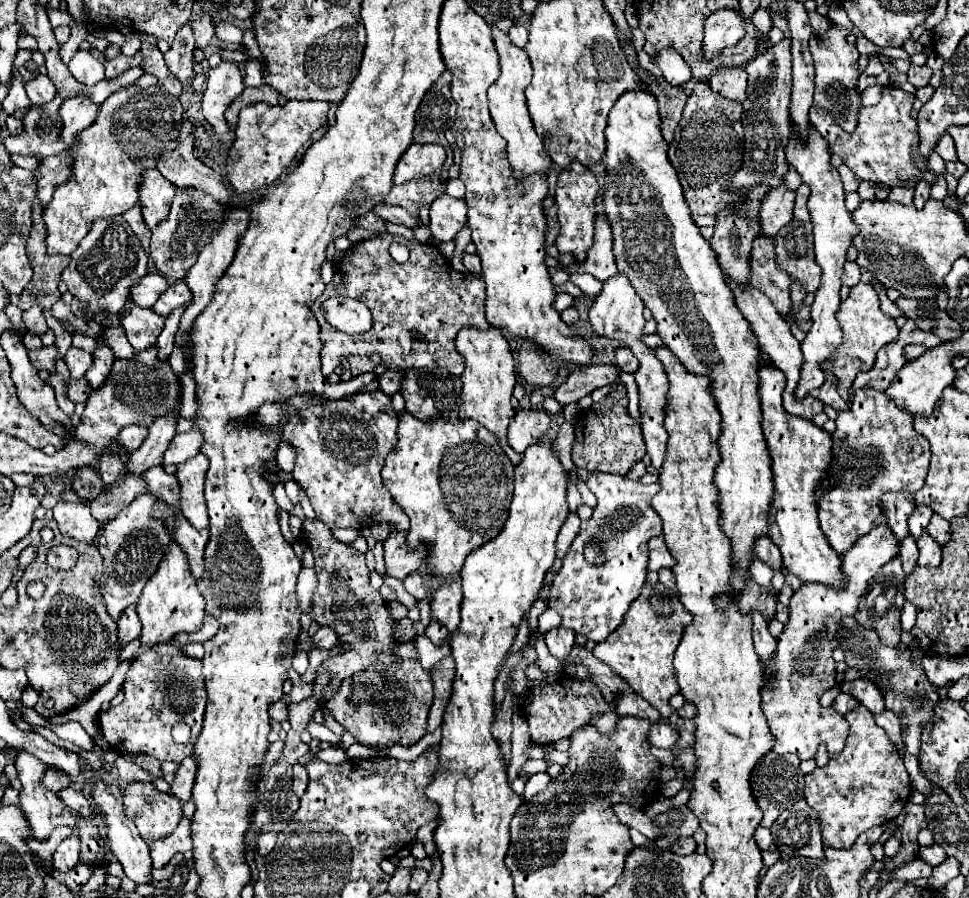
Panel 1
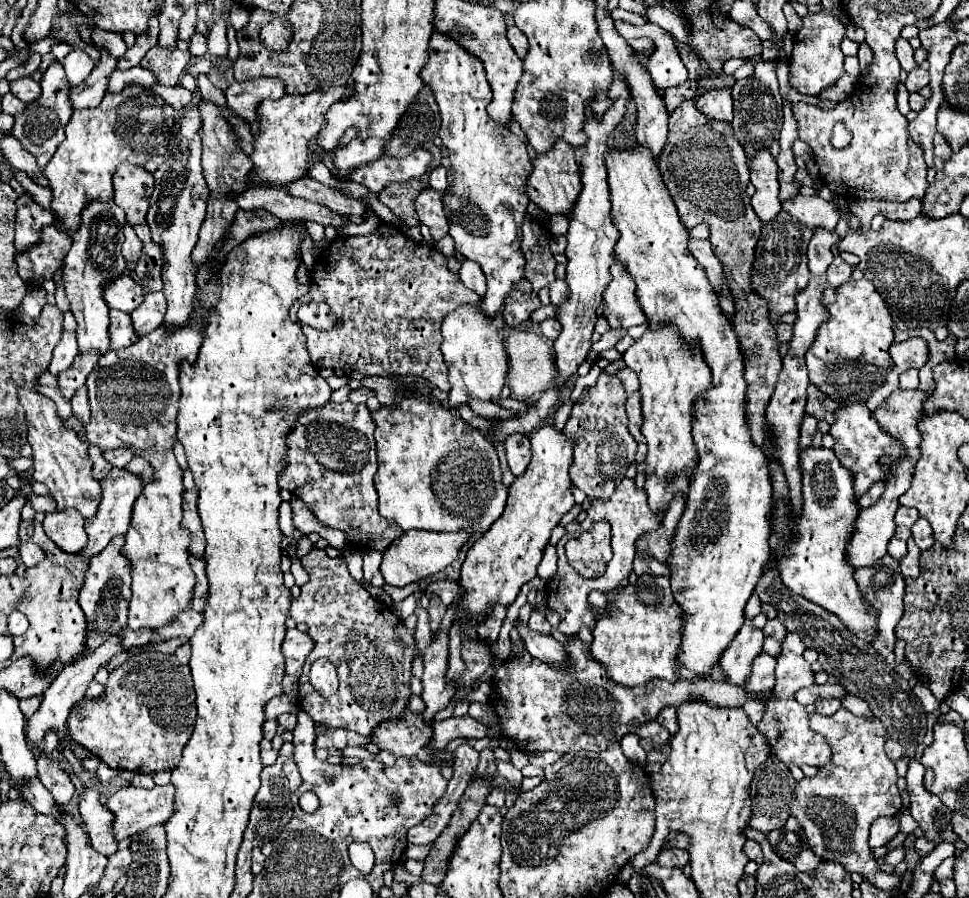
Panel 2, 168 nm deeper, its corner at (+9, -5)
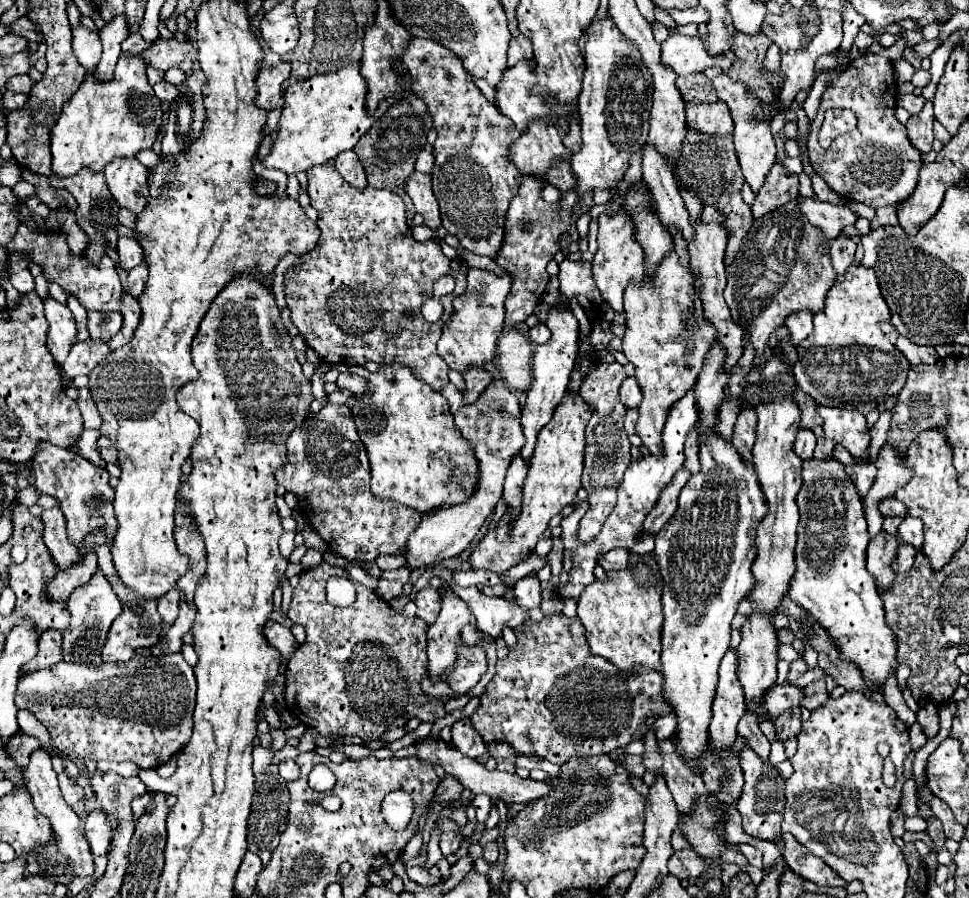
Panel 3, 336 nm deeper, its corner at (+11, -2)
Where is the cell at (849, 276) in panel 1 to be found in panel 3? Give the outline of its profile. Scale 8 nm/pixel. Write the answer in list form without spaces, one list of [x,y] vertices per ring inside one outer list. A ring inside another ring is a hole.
[[[839,236],[831,242],[831,264],[835,268],[835,272],[841,276],[845,274],[845,270],[853,264],[853,256],[855,256],[855,244],[851,242],[851,238]]]

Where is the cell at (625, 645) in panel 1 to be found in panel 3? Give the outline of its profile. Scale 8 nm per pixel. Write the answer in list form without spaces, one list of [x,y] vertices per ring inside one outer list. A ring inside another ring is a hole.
[[[631,554],[625,570],[607,572],[607,582],[595,580],[585,586],[577,604],[577,616],[587,630],[591,652],[607,658],[627,674],[635,672],[637,666],[661,672],[661,586],[663,578],[653,554]]]

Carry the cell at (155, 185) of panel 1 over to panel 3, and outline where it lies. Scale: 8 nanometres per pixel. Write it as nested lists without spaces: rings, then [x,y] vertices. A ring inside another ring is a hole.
[[[115,158],[105,168],[109,192],[121,208],[129,208],[135,214],[141,214],[149,200],[147,178],[149,170],[137,158]]]

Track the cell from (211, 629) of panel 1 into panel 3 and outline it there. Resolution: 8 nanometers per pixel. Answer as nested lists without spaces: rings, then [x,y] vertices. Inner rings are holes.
[[[171,590],[169,594],[161,596],[157,610],[161,614],[161,620],[171,626],[175,622],[175,618],[179,616],[179,590]]]

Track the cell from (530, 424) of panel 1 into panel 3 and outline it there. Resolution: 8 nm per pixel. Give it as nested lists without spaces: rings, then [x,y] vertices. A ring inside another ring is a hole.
[[[515,454],[513,462],[509,464],[509,470],[507,470],[505,490],[503,490],[503,500],[505,500],[507,506],[513,508],[513,514],[517,514],[519,506],[521,506],[525,476],[527,476],[527,464],[521,458],[521,454]]]

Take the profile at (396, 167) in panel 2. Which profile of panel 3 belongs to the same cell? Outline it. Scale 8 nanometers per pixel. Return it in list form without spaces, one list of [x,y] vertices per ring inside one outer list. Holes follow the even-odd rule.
[[[353,150],[341,152],[335,158],[335,168],[339,170],[339,174],[353,186],[353,188],[367,188],[367,176],[365,176],[365,168],[361,164],[361,160],[357,158],[357,154]]]

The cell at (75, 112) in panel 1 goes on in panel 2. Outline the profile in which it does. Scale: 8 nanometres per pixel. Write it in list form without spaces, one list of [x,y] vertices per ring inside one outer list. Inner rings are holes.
[[[101,51],[99,65],[91,71],[91,75],[83,81],[83,85],[71,89],[71,103],[75,109],[87,109],[101,103],[111,73],[117,67],[117,59],[109,51]]]

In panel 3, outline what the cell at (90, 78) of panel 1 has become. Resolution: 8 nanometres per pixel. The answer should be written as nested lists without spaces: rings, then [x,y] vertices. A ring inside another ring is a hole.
[[[79,26],[73,30],[73,54],[75,58],[79,60],[79,64],[85,68],[85,70],[93,70],[101,58],[101,42],[99,42],[99,36],[95,32],[89,32],[85,26]]]

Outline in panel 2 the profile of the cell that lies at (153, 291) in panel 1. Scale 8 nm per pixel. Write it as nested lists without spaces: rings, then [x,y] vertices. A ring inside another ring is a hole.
[[[121,273],[117,279],[105,285],[103,299],[109,309],[131,313],[143,301],[143,287],[135,283],[127,273]]]

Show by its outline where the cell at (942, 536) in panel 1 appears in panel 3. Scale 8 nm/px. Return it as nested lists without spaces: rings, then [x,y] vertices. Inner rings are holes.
[[[907,516],[899,526],[899,536],[903,542],[907,542],[919,550],[923,546],[923,522],[921,522],[921,518]]]

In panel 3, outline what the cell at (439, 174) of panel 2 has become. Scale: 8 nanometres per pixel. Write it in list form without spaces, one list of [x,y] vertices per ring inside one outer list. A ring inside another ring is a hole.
[[[423,150],[423,152],[419,154],[419,158],[417,158],[417,170],[421,170],[423,174],[431,174],[431,172],[433,172],[433,162],[435,162],[433,154]]]

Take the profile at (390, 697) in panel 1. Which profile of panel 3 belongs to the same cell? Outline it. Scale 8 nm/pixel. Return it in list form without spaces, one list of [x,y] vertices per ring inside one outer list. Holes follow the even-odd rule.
[[[431,736],[419,740],[415,744],[417,748],[417,758],[421,758],[421,762],[429,762],[429,764],[437,764],[441,768],[445,768],[447,774],[455,776],[467,790],[471,790],[473,794],[487,794],[491,798],[501,798],[505,802],[531,802],[535,798],[545,796],[551,786],[547,782],[535,782],[531,778],[521,778],[517,774],[509,774],[509,772],[499,772],[499,770],[487,770],[483,764],[479,764],[473,758],[467,758],[465,754],[461,754],[457,748],[453,748],[449,742],[445,740],[435,740]]]

